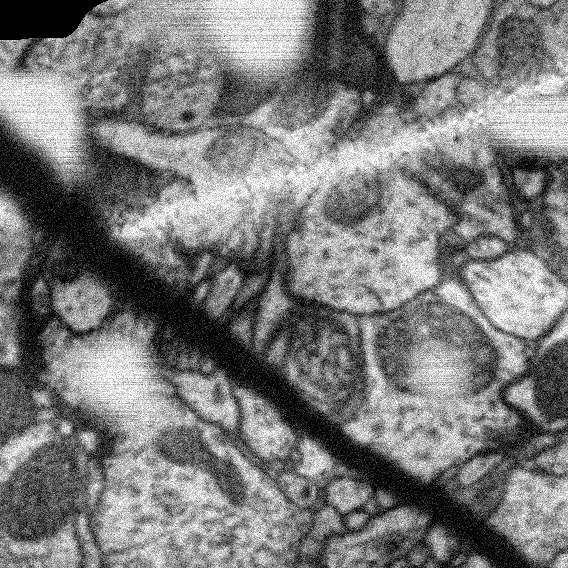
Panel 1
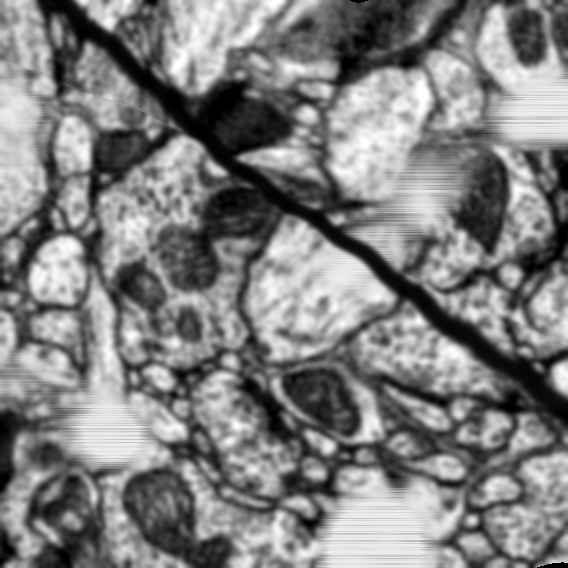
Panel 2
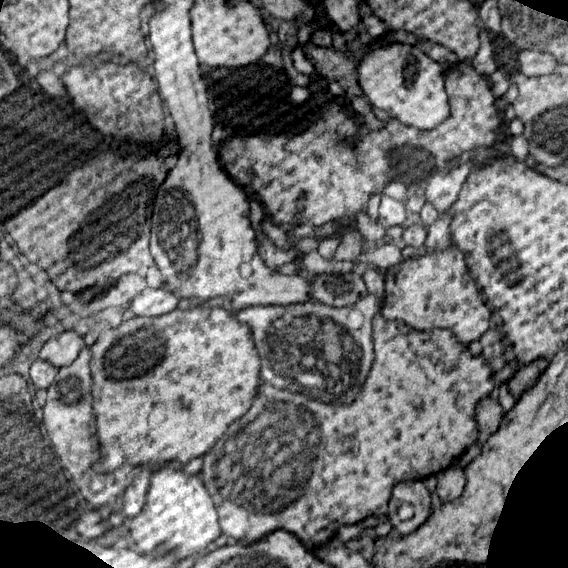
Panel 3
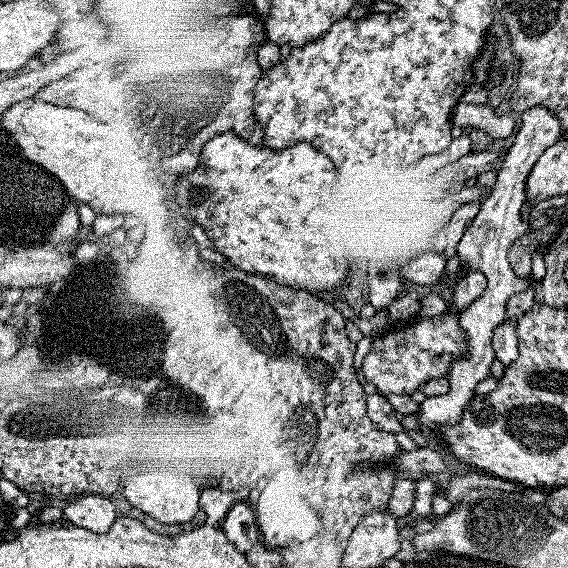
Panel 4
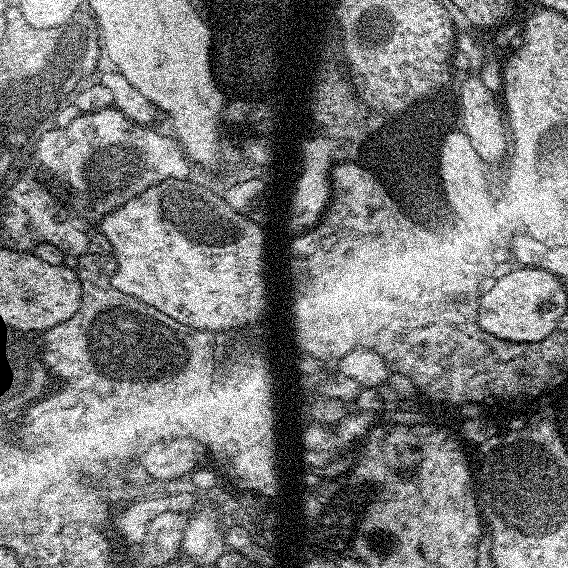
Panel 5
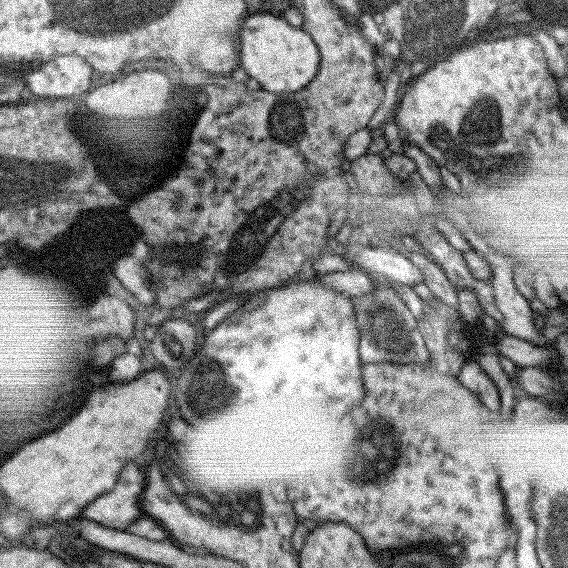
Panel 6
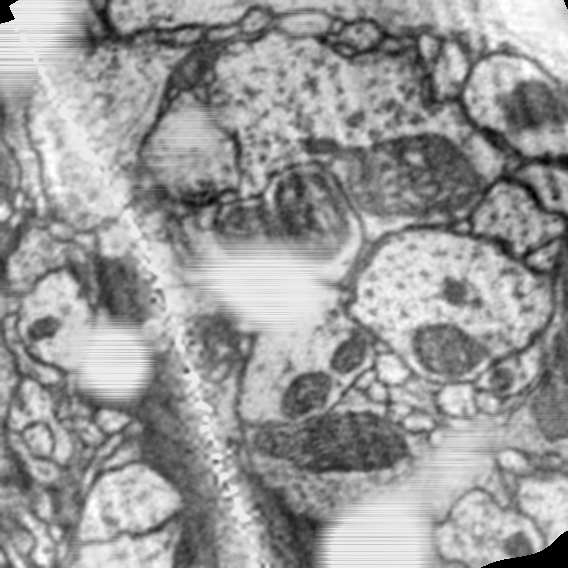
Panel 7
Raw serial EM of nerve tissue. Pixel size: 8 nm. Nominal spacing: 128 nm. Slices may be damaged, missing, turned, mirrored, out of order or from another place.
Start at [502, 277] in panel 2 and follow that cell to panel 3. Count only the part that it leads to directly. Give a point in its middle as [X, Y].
[136, 497]

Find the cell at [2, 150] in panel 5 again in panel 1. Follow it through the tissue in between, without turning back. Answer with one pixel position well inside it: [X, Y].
[527, 183]

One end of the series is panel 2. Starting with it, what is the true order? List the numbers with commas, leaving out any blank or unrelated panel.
2, 4, 6, 5, 1, 3, 7

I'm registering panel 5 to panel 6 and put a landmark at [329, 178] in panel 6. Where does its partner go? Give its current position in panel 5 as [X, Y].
[331, 341]

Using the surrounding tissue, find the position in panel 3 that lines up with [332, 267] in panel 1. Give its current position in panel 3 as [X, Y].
[226, 351]

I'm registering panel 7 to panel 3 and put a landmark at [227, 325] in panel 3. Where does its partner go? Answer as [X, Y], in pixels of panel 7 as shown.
[348, 293]

